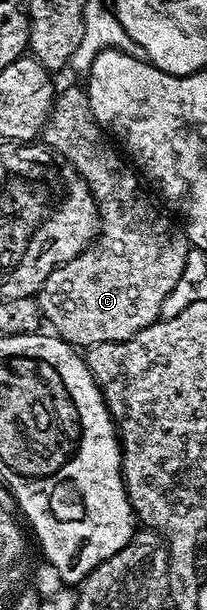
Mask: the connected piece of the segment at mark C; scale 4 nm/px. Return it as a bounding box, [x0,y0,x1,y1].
[36,86,191,349]

